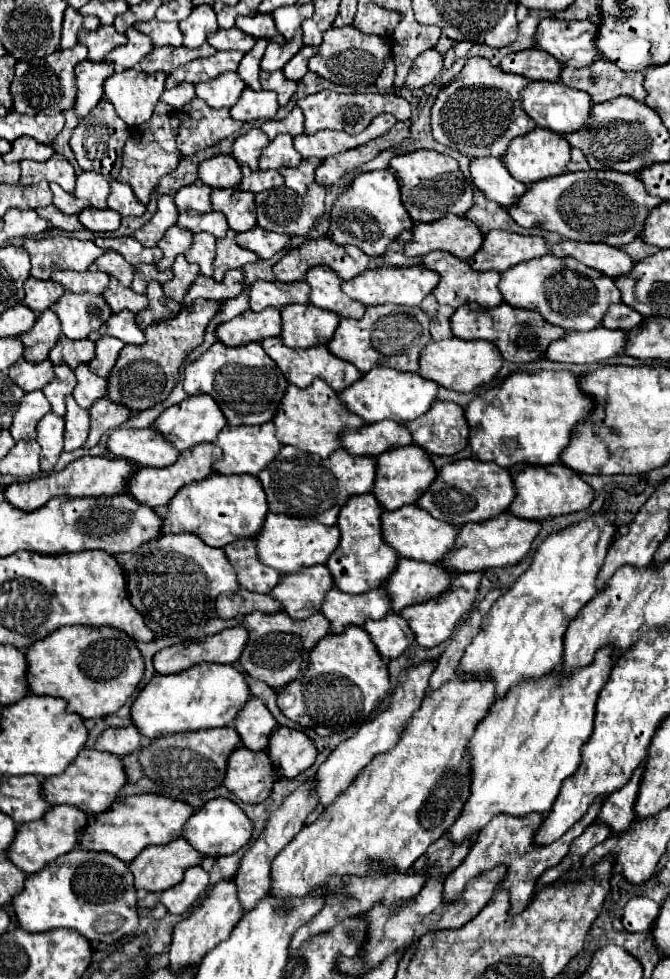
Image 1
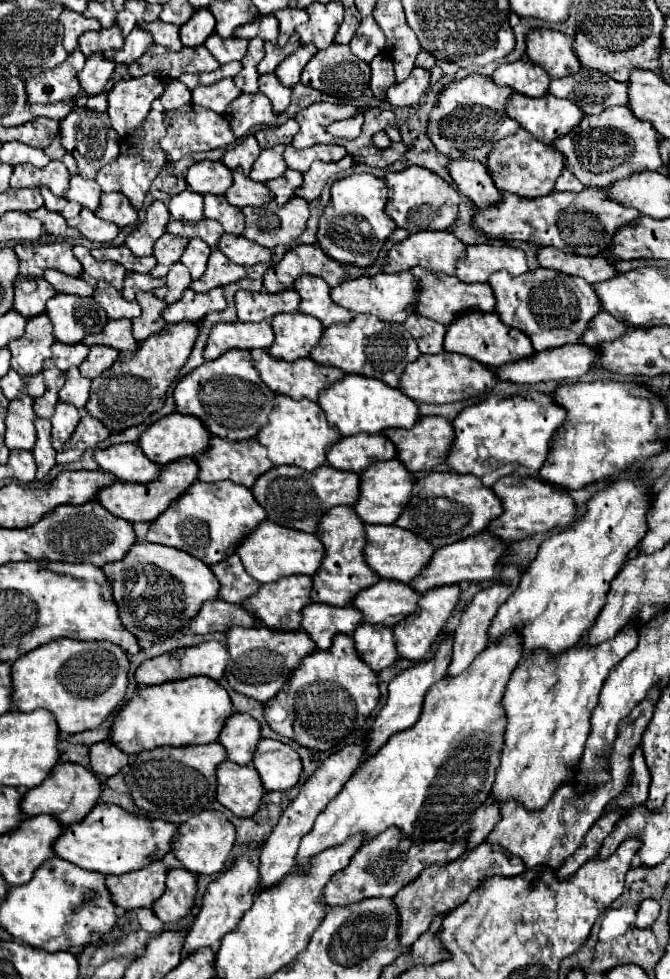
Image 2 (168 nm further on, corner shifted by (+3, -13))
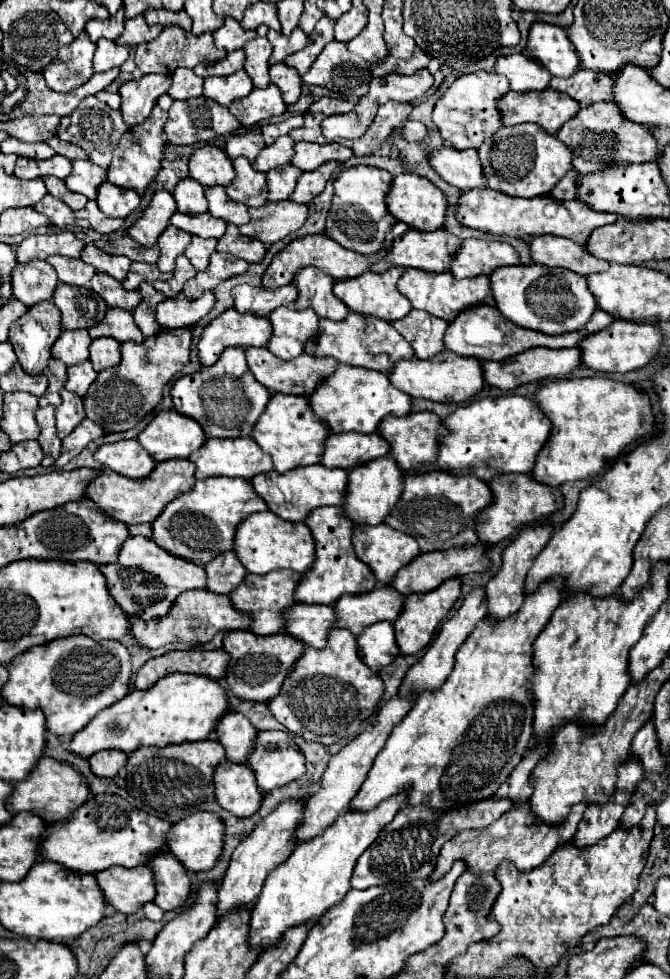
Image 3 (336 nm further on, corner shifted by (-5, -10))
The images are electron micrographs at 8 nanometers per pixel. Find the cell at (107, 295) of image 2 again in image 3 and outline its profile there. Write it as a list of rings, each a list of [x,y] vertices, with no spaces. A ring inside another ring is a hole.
[[[97,272],[91,282],[91,290],[95,290],[111,308],[123,308],[133,310],[141,302],[141,294],[137,290],[125,290],[119,280],[113,280],[113,276],[105,272]]]

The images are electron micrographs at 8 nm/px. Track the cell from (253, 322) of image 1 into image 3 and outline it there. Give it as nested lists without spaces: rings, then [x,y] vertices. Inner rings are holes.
[[[235,308],[225,310],[213,318],[201,332],[197,356],[201,366],[217,362],[221,352],[229,346],[265,346],[271,336],[271,324],[263,316],[241,314]]]

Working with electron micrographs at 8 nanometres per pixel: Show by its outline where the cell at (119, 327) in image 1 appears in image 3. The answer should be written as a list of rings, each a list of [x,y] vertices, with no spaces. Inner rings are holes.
[[[109,308],[105,318],[97,326],[89,328],[89,336],[91,338],[109,336],[109,338],[115,338],[117,342],[127,342],[127,340],[143,342],[143,334],[133,324],[131,312],[125,312],[121,308]]]

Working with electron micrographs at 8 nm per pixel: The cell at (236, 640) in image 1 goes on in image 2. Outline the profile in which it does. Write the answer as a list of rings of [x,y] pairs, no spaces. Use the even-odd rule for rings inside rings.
[[[207,641],[207,643],[195,645],[195,647],[175,649],[171,653],[165,653],[165,655],[159,655],[159,657],[143,661],[139,665],[139,669],[135,671],[135,679],[143,687],[161,685],[161,683],[167,683],[167,681],[181,681],[181,679],[195,677],[195,675],[205,675],[205,677],[211,677],[211,679],[221,679],[223,673],[225,673],[227,661],[229,661],[227,647],[223,643],[219,643],[219,641]]]

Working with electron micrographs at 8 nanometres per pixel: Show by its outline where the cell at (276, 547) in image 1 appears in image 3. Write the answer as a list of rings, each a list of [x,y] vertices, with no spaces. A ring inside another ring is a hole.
[[[257,512],[247,516],[235,532],[233,550],[241,564],[251,574],[267,574],[271,570],[289,568],[295,572],[307,572],[313,566],[315,560],[315,544],[309,528],[301,524],[289,524],[287,520],[281,520],[273,512]]]

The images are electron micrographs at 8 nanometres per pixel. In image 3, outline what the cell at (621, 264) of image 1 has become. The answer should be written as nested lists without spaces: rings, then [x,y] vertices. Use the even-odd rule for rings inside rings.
[[[535,236],[527,242],[527,246],[535,264],[545,264],[551,268],[559,266],[583,276],[609,268],[605,260],[591,256],[589,252],[585,252],[583,246],[575,244],[573,240],[561,240],[559,236]]]

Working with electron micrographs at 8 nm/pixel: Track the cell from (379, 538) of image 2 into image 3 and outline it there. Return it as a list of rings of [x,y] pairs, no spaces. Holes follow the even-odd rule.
[[[387,524],[355,526],[353,550],[359,560],[369,564],[381,584],[389,584],[397,570],[419,554],[417,542],[411,536],[405,536],[405,532],[397,532]]]

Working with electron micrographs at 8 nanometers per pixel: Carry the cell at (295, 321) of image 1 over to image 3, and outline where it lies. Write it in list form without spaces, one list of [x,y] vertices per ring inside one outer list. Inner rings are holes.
[[[281,306],[269,314],[273,336],[267,348],[281,360],[291,360],[303,354],[303,346],[317,332],[319,316],[313,310],[295,310],[293,306]]]

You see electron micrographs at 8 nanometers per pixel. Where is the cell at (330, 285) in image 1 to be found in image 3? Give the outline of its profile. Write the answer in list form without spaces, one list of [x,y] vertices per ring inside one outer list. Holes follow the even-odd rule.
[[[301,268],[293,276],[293,284],[299,290],[295,310],[313,308],[319,318],[329,320],[343,320],[349,314],[345,304],[333,296],[333,280],[325,272],[317,268]]]

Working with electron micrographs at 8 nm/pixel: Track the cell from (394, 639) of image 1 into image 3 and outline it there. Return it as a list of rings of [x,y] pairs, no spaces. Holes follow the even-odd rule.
[[[377,622],[357,636],[359,656],[361,660],[375,672],[383,666],[391,664],[399,654],[399,648],[393,640],[393,624],[391,622]]]

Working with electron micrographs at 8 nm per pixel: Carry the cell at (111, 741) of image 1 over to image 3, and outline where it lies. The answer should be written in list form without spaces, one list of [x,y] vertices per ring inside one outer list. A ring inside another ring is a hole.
[[[101,750],[89,758],[91,772],[99,778],[115,778],[117,772],[125,766],[127,754],[119,750]]]

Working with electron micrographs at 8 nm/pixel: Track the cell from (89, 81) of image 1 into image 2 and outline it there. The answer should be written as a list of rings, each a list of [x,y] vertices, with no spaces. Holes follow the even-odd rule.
[[[93,55],[93,59],[87,59],[85,67],[79,71],[79,83],[81,83],[81,91],[87,97],[93,95],[101,95],[105,91],[107,81],[111,79],[115,67],[113,63],[109,63],[107,59],[103,59],[103,55]]]

